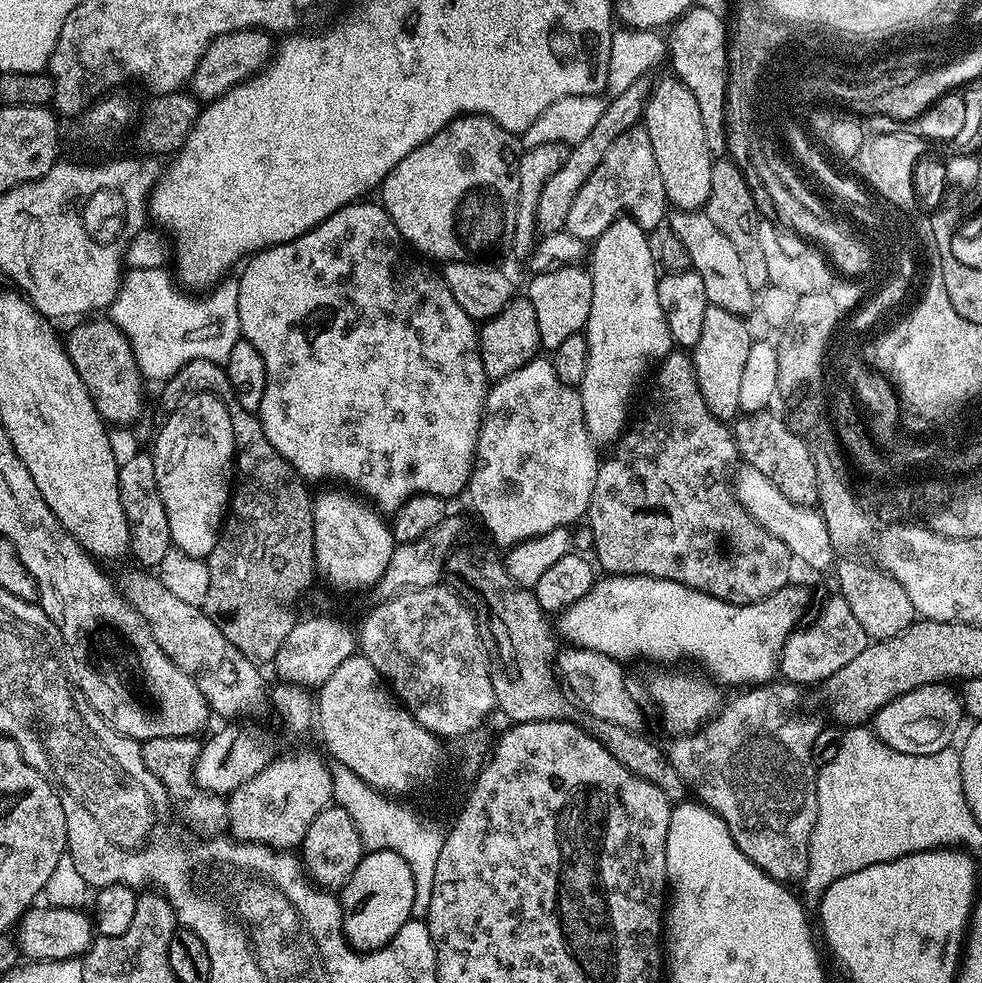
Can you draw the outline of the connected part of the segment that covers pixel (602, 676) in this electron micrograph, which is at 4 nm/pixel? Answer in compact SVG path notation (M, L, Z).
M568 646L559 653L558 670L562 675L567 691L574 694L581 709L599 720L609 720L618 726L626 726L633 730L643 729L644 712L628 685L628 676L624 673L625 665L619 660L612 660L606 654L598 654L594 650L586 650Z

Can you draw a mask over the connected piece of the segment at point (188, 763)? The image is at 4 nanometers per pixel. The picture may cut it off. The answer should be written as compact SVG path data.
M175 736L174 738L150 738L140 744L142 762L146 762L146 770L162 782L168 795L168 804L176 807L176 812L188 823L192 832L197 832L200 838L215 840L228 832L228 802L225 797L213 796L202 790L196 784L194 770L196 759L200 753L201 741L190 736Z

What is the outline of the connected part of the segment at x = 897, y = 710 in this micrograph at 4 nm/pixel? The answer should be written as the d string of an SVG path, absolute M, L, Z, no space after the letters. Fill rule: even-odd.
M947 683L927 684L894 698L874 717L874 731L885 744L902 754L938 754L953 743L960 728L962 700L951 692Z

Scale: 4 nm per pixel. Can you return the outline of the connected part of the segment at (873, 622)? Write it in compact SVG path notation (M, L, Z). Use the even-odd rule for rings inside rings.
M841 559L835 561L834 573L836 572L836 580L840 583L839 595L849 604L851 613L858 618L869 641L889 640L900 636L918 619L914 602L910 602L906 590L902 590L898 581L889 576L883 567L876 568L875 563L868 562L865 568L860 568L863 561L859 559L856 564L844 564Z

